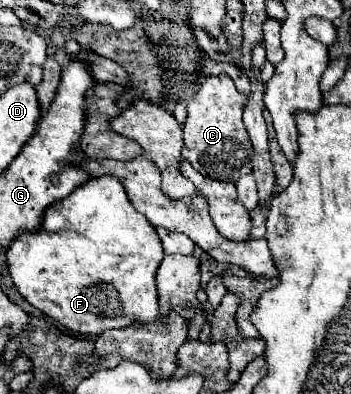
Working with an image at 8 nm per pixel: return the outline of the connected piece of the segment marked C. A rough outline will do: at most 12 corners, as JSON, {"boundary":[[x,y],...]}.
{"boundary":[[226,73],[188,99],[182,157],[212,179],[252,173],[246,95]]}

